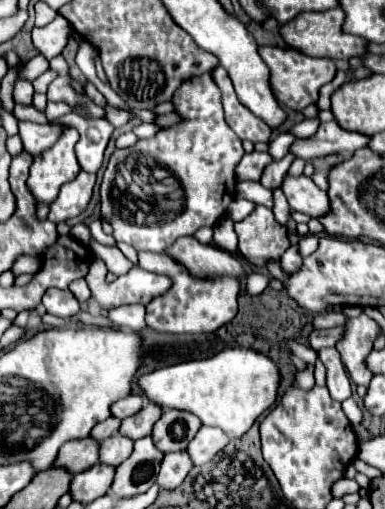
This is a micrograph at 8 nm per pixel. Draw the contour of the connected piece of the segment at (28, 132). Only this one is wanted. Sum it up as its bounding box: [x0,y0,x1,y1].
[18,121,65,155]

